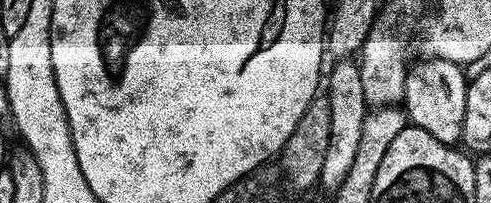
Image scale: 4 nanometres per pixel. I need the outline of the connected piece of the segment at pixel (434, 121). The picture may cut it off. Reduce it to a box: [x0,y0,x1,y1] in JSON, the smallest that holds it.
[404,59,468,147]

